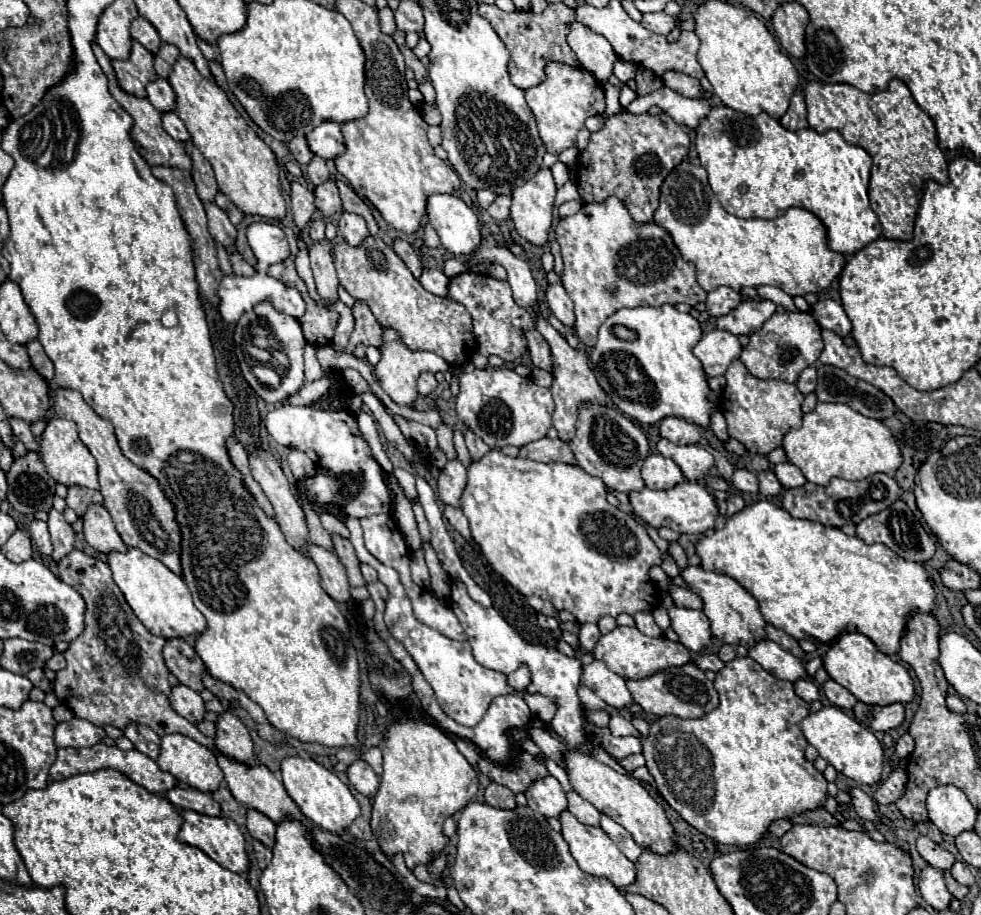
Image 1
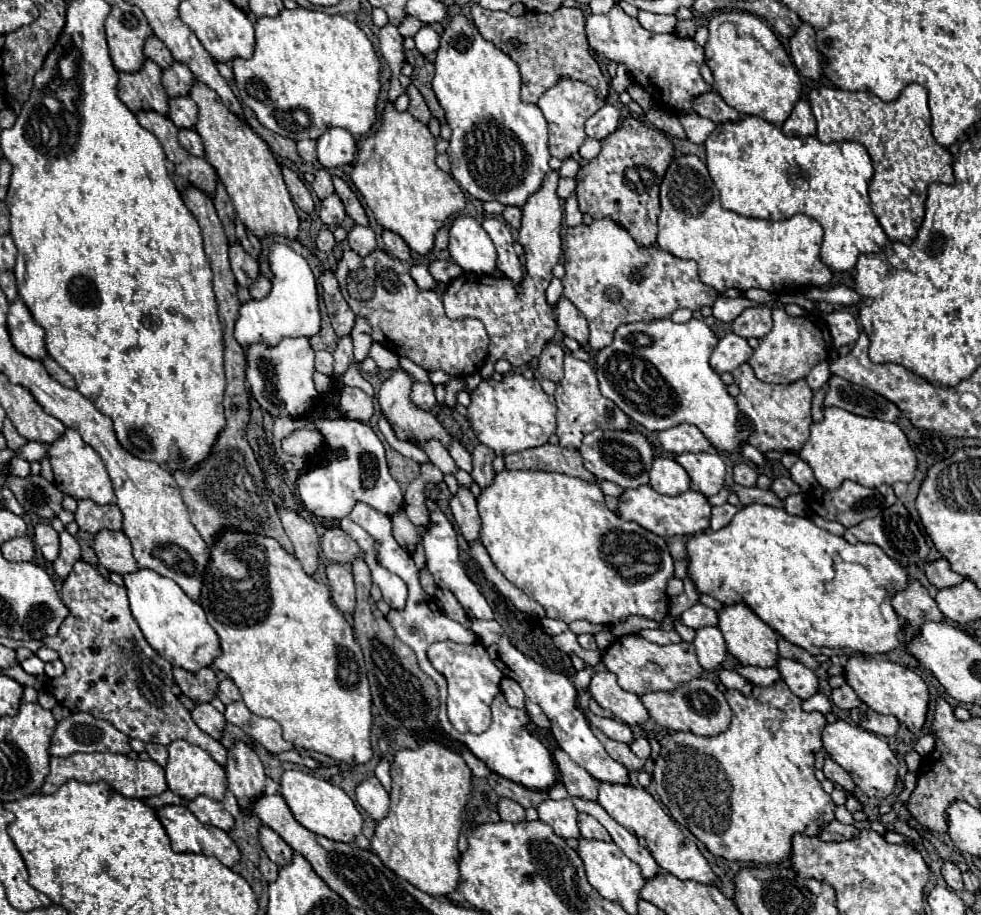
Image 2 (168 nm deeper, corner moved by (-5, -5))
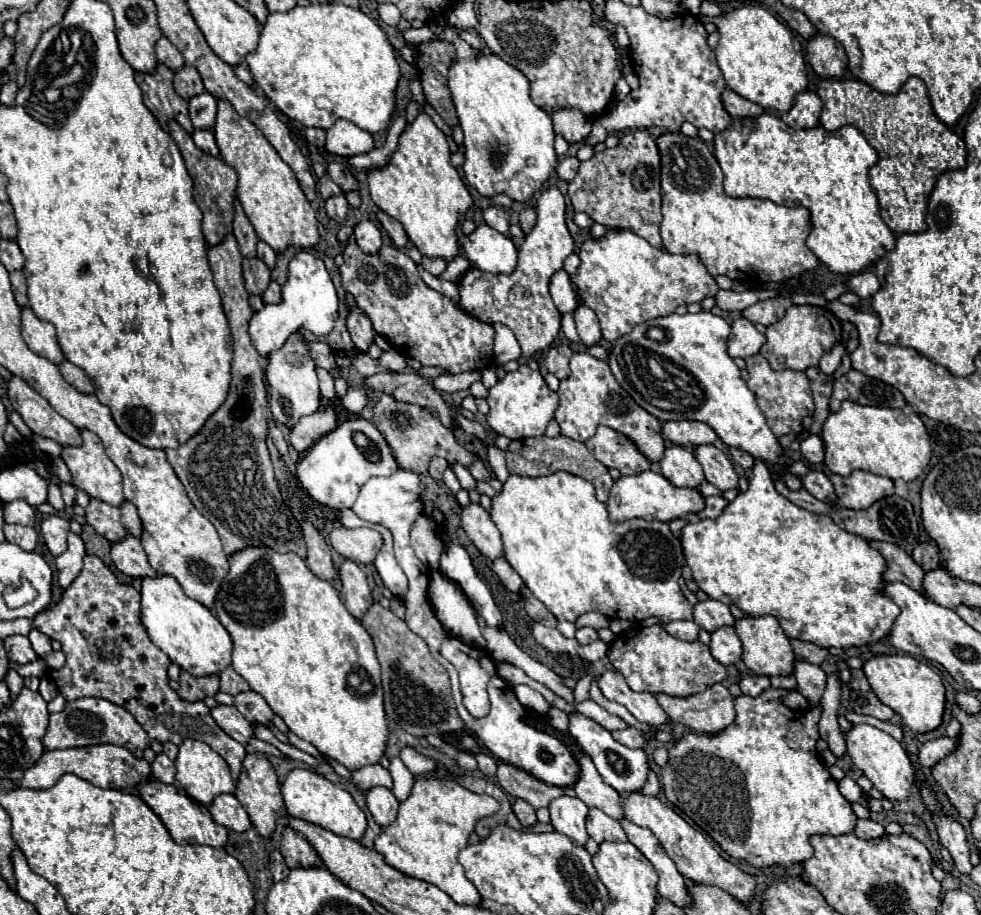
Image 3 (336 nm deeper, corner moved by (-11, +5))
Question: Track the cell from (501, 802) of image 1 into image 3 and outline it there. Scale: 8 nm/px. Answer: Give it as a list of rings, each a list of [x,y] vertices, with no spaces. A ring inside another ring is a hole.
[[[515,799],[515,803],[513,803],[513,813],[515,813],[517,819],[521,821],[521,825],[525,825],[525,827],[529,827],[529,825],[533,825],[533,823],[537,821],[535,809],[533,809],[529,803],[525,803],[523,799]]]

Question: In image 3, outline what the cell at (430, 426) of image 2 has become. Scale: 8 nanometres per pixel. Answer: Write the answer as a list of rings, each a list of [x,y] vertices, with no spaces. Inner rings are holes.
[[[383,395],[379,403],[373,407],[373,423],[383,433],[387,443],[391,445],[397,465],[415,473],[425,473],[429,467],[431,457],[445,457],[449,463],[463,463],[465,467],[471,465],[473,455],[465,451],[453,437],[453,431],[445,427],[431,411],[419,405],[401,403],[393,399],[393,395]]]

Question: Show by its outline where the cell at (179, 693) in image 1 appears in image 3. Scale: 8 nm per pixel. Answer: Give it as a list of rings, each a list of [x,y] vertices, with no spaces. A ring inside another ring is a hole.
[[[217,705],[211,709],[211,717],[215,719],[215,723],[235,741],[239,741],[241,745],[245,745],[249,741],[249,737],[253,735],[253,727],[251,723],[231,705]]]

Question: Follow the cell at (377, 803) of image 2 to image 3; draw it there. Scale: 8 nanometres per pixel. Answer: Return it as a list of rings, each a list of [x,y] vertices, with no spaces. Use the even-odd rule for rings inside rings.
[[[371,787],[367,791],[367,807],[381,827],[387,827],[397,817],[399,801],[389,787]]]

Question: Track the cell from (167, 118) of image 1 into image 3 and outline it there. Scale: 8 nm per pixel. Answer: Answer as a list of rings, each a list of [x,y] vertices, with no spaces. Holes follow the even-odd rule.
[[[195,129],[193,131],[193,141],[197,143],[197,147],[201,147],[205,153],[209,153],[209,155],[219,155],[219,149],[217,149],[217,145],[215,145],[215,137],[213,137],[213,133],[209,131],[209,129]]]

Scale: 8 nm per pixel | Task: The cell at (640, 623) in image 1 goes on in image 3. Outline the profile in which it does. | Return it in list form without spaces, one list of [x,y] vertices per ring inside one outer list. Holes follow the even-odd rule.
[[[671,621],[663,625],[665,631],[677,639],[685,639],[685,641],[695,641],[699,627],[693,621]]]

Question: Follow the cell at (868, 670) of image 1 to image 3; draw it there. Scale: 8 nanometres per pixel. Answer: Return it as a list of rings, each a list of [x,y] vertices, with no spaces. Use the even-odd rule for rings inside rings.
[[[875,655],[865,661],[863,671],[875,695],[899,713],[905,725],[915,733],[927,733],[939,727],[945,709],[945,687],[941,677],[923,661],[911,655]]]

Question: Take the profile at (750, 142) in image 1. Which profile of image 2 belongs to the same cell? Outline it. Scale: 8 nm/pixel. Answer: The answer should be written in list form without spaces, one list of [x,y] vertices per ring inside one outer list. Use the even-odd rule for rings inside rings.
[[[745,115],[735,123],[721,123],[704,143],[709,175],[721,193],[721,207],[745,217],[757,219],[789,219],[793,213],[803,213],[823,227],[821,261],[831,271],[853,269],[859,255],[879,253],[887,243],[879,221],[871,211],[867,185],[873,177],[873,165],[867,149],[855,141],[821,143],[817,137],[785,137],[773,123]]]

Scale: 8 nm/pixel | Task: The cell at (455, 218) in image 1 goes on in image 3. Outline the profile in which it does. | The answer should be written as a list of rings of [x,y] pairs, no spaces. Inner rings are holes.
[[[487,223],[475,227],[473,233],[465,237],[465,255],[471,267],[491,273],[511,273],[517,267],[517,249],[513,241]]]

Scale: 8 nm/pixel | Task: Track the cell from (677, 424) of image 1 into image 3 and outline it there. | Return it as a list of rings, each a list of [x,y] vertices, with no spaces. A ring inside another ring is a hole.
[[[665,421],[663,435],[681,447],[697,447],[703,443],[713,443],[717,439],[715,431],[701,421]]]

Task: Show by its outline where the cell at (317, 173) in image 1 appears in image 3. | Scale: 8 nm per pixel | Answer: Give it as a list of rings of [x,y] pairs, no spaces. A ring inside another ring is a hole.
[[[323,175],[323,177],[319,179],[319,191],[321,191],[323,199],[329,199],[329,197],[341,193],[341,189],[337,187],[337,183],[333,183],[333,179],[329,179],[329,175]]]

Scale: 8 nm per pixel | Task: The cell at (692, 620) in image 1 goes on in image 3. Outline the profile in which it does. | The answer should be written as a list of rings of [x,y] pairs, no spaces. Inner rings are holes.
[[[719,627],[711,633],[711,655],[721,665],[733,665],[741,659],[741,641],[733,627]]]

